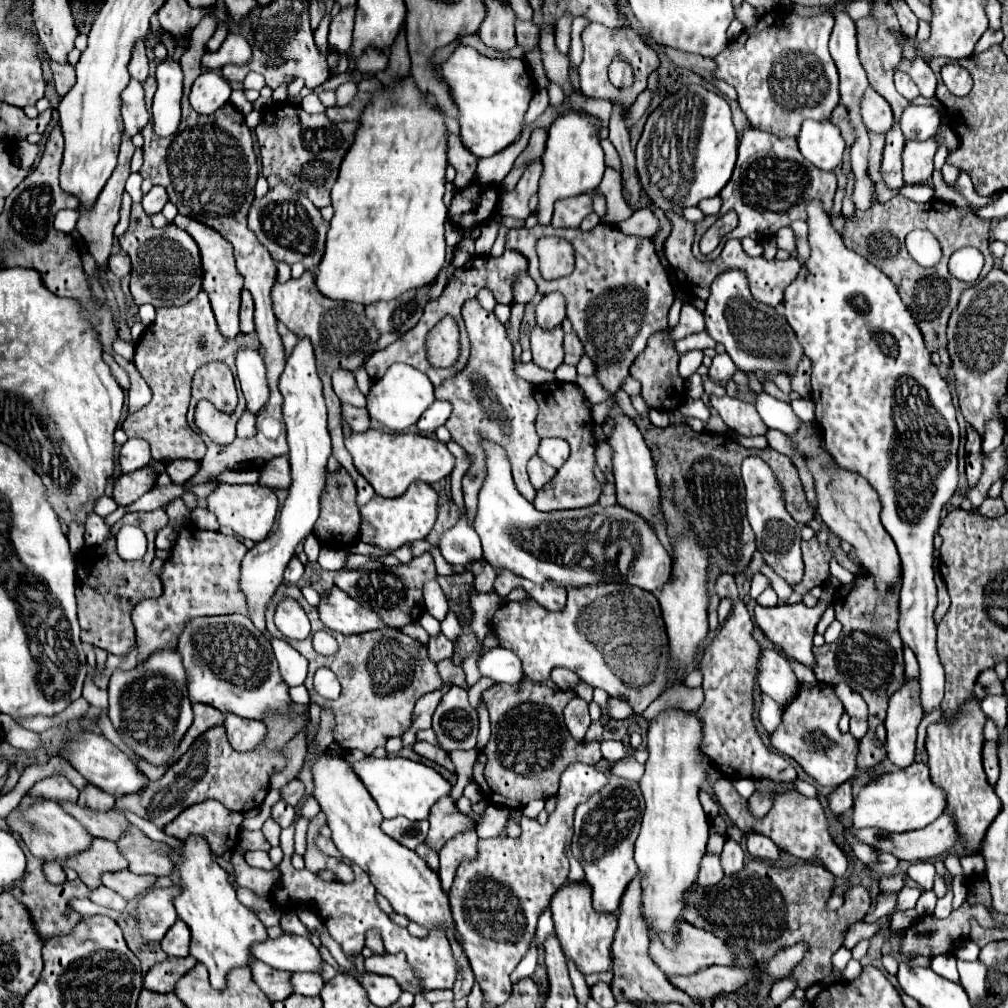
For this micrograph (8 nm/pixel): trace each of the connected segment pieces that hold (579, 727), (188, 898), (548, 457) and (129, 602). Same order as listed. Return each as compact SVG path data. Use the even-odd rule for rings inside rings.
M575 698L575 700L571 700L565 706L565 712L563 714L565 714L567 730L573 734L573 738L577 738L577 742L583 742L585 732L587 732L589 724L591 724L587 702L581 700L581 698Z
M189 838L183 842L183 854L171 848L169 858L181 872L179 884L183 886L183 892L175 898L175 908L179 918L191 930L189 956L209 970L213 988L225 988L229 970L249 966L249 946L261 942L267 936L267 928L257 914L237 900L235 888L227 880L227 872L213 860L203 838Z
M555 438L541 440L539 458L553 468L561 468L569 458L569 444L565 440L555 440Z
M153 510L153 512L133 512L125 514L117 524L111 526L111 536L107 542L93 546L91 548L91 558L89 558L89 548L83 548L79 558L77 558L77 616L81 624L81 640L101 648L109 654L129 654L135 642L135 628L131 622L131 610L135 608L137 602L143 598L157 598L161 590L161 580L149 570L151 560L155 558L155 534L163 526L167 526L169 518L165 510ZM123 524L135 524L139 526L145 536L147 536L147 554L141 560L125 562L119 558L115 550L115 534Z

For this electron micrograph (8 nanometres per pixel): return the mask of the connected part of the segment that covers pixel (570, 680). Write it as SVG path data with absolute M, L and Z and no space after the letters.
M555 668L551 672L551 680L561 688L561 690L573 690L581 680L577 678L577 674L573 674L567 668Z

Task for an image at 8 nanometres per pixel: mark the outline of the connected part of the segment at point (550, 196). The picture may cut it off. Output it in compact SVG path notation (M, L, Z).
M577 110L565 114L563 118L557 118L549 128L547 148L543 154L543 176L539 180L539 206L537 206L539 224L543 226L551 224L551 210L555 200L577 194L591 194L599 186L603 172L605 172L603 150L599 146L599 138L595 126L591 124L591 118L581 116Z

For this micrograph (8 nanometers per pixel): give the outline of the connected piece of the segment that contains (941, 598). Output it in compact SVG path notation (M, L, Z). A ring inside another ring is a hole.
M935 572L935 582L937 582L937 610L935 610L933 618L939 624L947 612L947 608L949 608L949 594L947 594L947 586L945 586L939 572Z

